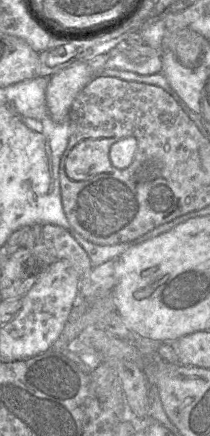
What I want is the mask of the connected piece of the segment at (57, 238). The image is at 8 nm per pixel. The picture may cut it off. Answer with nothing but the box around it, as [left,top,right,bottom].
[42,224,92,278]

